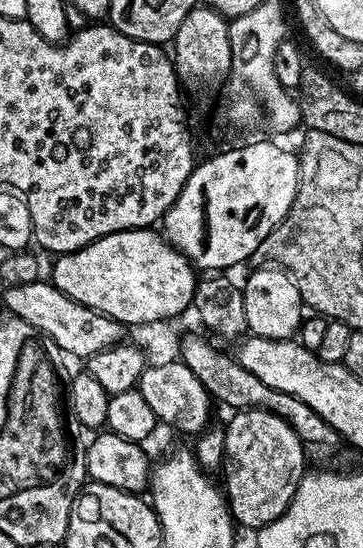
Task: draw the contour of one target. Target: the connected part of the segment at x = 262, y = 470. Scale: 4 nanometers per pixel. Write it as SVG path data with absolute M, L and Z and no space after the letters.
M237 411L234 419L225 427L225 461L223 464L223 491L227 496L229 513L238 524L252 529L266 527L271 521L275 521L291 505L291 501L297 492L297 486L301 484L301 478L307 474L305 467L306 444L283 421L283 417L275 417L273 411Z

